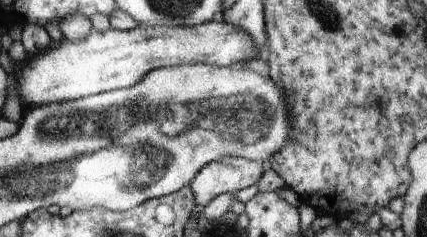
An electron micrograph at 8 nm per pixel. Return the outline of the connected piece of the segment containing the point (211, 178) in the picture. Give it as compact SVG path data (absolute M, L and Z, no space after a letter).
M232 156L208 163L190 183L197 205L202 209L223 193L235 194L263 177L264 163Z

